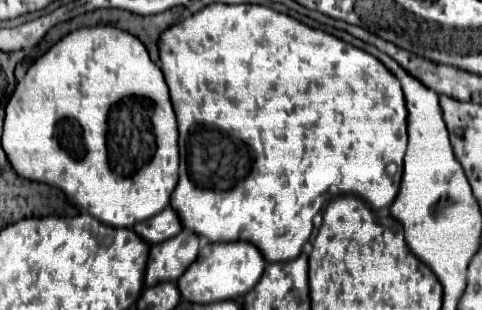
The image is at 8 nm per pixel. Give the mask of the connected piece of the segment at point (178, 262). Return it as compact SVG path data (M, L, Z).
M183 229L173 239L151 245L145 285L153 287L159 281L177 283L177 279L185 273L185 267L189 267L189 263L197 259L197 253L199 253L199 237L191 229Z

